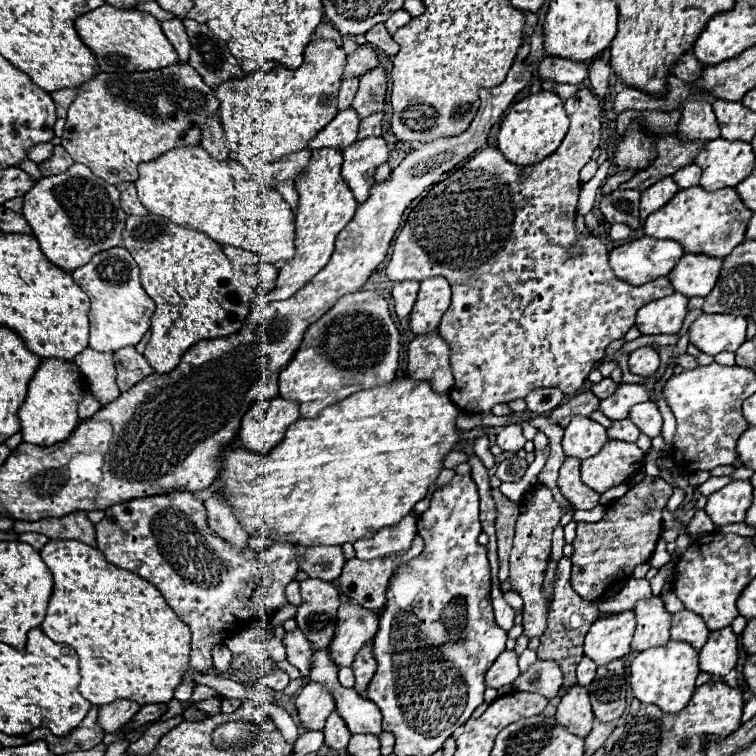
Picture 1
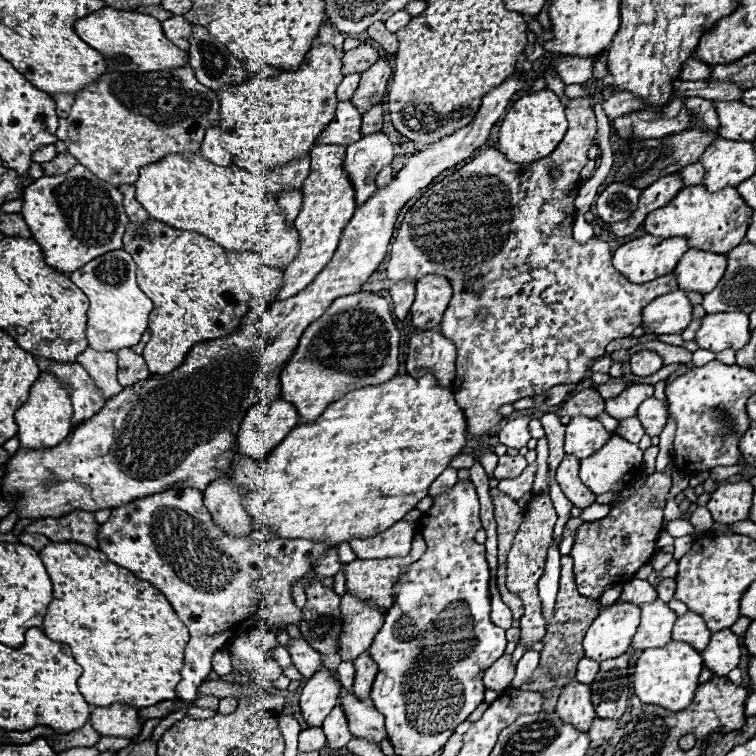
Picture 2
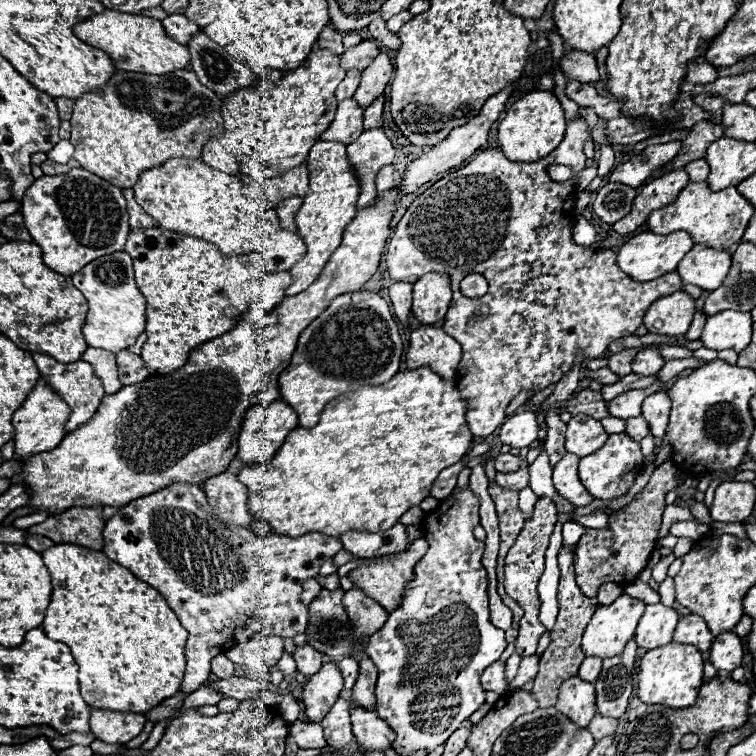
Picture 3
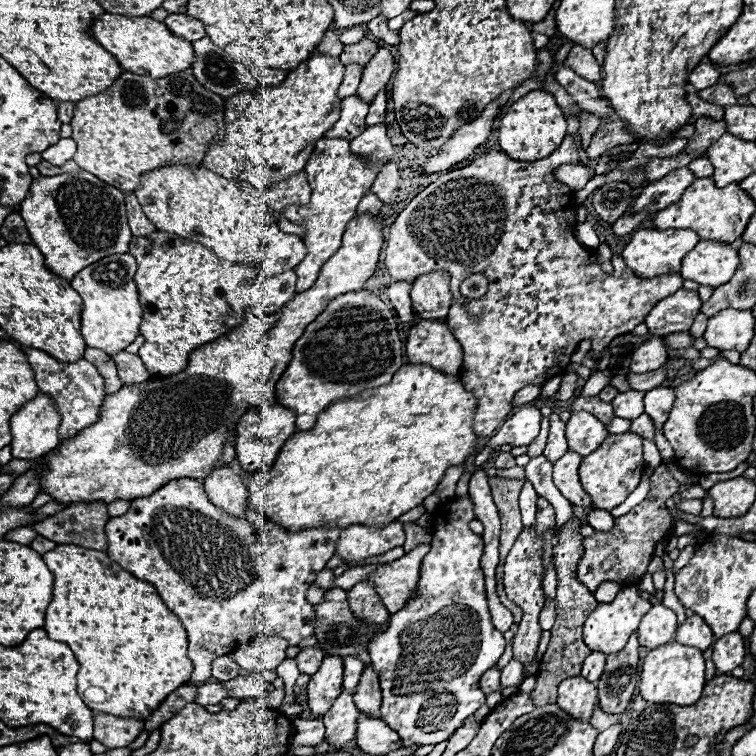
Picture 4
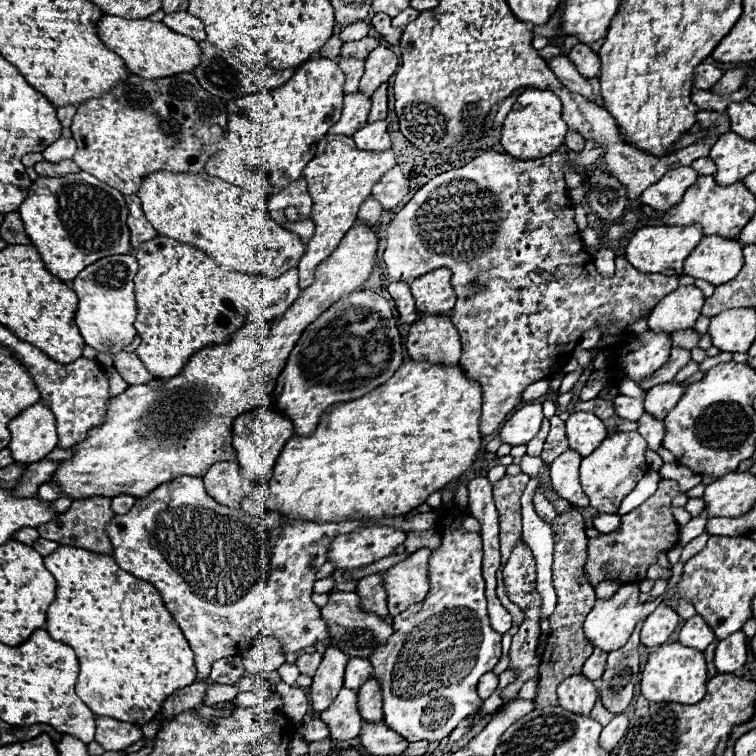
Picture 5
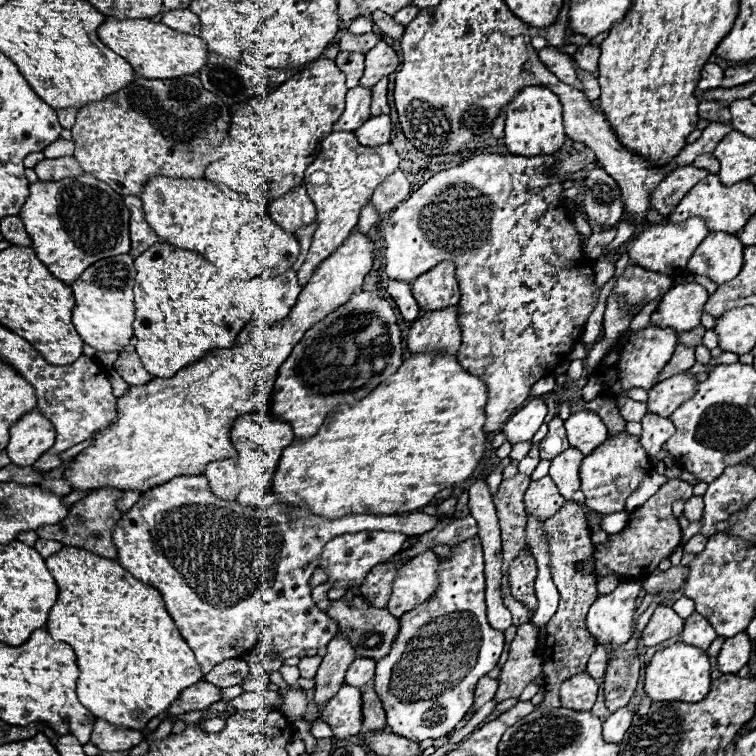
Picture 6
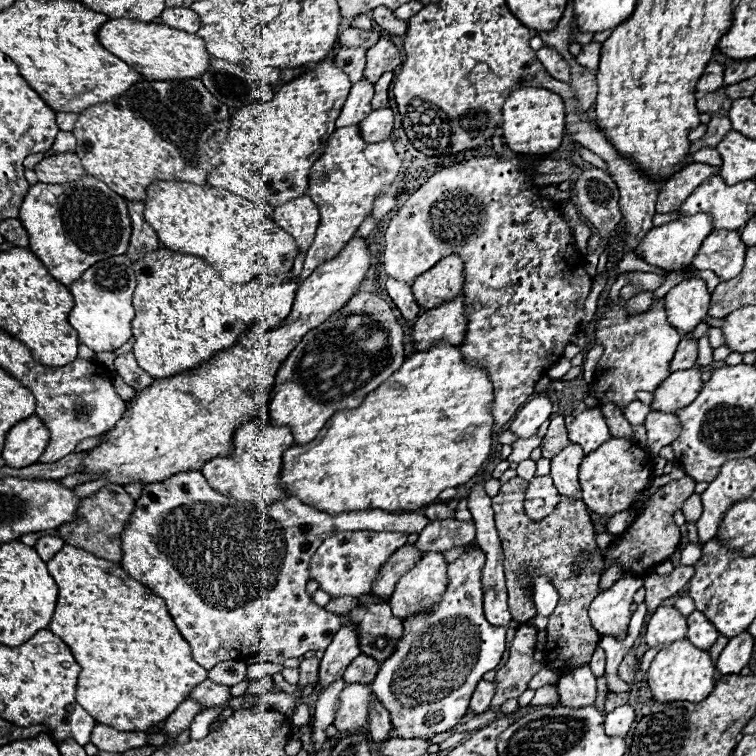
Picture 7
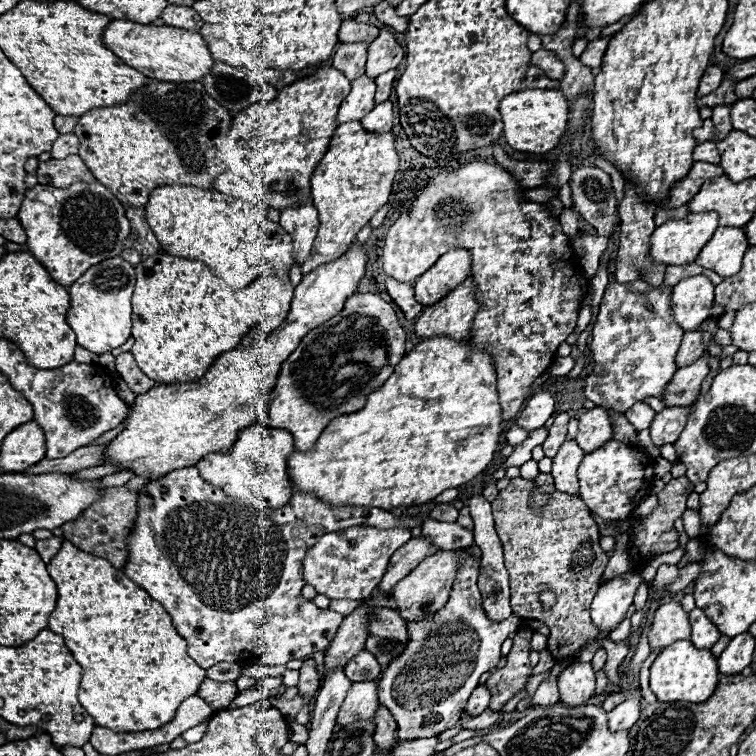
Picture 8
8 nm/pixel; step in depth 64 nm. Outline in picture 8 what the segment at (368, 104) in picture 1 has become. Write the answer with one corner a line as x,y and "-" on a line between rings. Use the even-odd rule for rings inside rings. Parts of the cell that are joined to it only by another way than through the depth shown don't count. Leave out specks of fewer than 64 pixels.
380,30
378,38
368,46
368,64
366,64
366,74
376,78
386,70
398,68
404,58
404,50
398,44
396,36
388,30

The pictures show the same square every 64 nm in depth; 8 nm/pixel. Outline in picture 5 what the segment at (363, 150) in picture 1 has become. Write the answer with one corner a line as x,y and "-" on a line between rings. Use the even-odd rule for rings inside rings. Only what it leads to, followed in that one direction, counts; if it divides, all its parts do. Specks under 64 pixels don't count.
386,120
368,122
364,128
360,128
354,134
354,142
356,142
356,148
362,148
362,150
374,150
374,152
388,150
390,148
388,122
-
368,198
362,206
360,206
360,212
358,212
358,220
364,222
366,226
374,226
382,216
382,206
374,200
374,198

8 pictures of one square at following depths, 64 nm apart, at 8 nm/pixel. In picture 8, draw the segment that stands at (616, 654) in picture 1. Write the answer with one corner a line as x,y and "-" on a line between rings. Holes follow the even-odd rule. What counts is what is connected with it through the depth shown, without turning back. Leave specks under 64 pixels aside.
620,574
600,584
590,608
592,622
600,630
614,630
626,618
626,612
632,606
632,598
640,582
642,578
638,574

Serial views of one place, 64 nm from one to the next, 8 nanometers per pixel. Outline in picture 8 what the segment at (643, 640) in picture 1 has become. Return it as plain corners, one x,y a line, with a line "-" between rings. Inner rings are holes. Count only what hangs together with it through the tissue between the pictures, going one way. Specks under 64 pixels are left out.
668,602
658,608
648,640
652,648
666,648
676,640
690,640
688,612
684,612
680,602

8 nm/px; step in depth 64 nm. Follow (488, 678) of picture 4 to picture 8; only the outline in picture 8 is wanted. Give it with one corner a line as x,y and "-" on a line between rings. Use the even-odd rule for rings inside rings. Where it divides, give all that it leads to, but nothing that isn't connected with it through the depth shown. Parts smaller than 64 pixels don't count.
480,684
480,686
472,692
472,696
470,696
470,700
468,700
466,708
464,708
464,714
468,714
468,716
478,716
478,714
482,714
482,712
488,708
488,702
490,702
490,692

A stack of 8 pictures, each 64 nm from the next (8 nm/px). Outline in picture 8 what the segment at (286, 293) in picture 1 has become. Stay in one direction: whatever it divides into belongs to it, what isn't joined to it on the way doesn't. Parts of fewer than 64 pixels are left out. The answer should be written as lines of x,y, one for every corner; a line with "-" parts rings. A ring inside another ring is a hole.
350,120
336,128
328,152
324,154
310,178
312,200
320,212
320,228
314,240
312,254
302,266
304,274
326,262
338,260
352,246
356,234
388,202
396,172
398,152
394,148
392,132
376,136
364,130
360,120

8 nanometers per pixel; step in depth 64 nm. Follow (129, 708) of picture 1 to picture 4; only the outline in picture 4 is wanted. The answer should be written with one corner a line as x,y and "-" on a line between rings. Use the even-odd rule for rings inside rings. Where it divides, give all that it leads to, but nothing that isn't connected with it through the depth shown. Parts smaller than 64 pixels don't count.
94,714
94,740
108,748
126,748
144,728
144,720
118,718
110,714

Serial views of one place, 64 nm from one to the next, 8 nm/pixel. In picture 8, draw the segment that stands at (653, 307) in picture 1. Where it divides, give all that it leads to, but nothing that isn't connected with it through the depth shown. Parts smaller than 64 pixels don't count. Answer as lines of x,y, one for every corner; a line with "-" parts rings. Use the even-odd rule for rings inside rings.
688,276
680,280
672,290
674,320
686,330
700,328
700,324
710,318
710,308
714,304
714,284
704,276

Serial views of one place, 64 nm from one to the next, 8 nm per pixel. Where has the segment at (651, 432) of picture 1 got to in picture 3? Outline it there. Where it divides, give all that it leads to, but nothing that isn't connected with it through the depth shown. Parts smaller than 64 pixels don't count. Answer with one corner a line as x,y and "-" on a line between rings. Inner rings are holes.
658,390
650,396
646,396
646,400
642,404
642,416
648,420
654,438
664,440
670,406
672,406
672,400
670,400
666,390

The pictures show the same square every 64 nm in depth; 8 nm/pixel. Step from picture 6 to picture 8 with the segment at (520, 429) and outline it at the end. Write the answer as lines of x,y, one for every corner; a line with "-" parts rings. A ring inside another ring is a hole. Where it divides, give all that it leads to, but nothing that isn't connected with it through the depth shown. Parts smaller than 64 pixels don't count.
540,390
526,402
524,410
520,412
518,426
532,432
532,430
544,426
544,422
552,414
554,414
554,398
552,398
552,394
548,390

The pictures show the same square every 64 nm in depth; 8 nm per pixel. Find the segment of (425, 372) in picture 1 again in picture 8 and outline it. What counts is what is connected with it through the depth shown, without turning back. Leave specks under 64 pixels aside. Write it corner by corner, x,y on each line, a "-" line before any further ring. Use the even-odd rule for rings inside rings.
466,278
440,302
424,308
424,312
416,320
416,334
422,340
434,334
446,334
456,340
466,338
470,334
472,320
480,308
474,290
474,280

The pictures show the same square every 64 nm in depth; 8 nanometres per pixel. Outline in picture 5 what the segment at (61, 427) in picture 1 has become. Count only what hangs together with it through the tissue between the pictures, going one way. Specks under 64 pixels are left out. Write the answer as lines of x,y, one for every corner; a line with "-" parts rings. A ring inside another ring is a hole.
42,402
22,410
10,424
10,434
12,434
12,440
8,444
10,452
12,452
12,458
14,462
20,462
20,464
32,464
32,462
38,462
40,458
44,458
48,452
52,452
56,448
56,420
52,416
50,410
44,408

